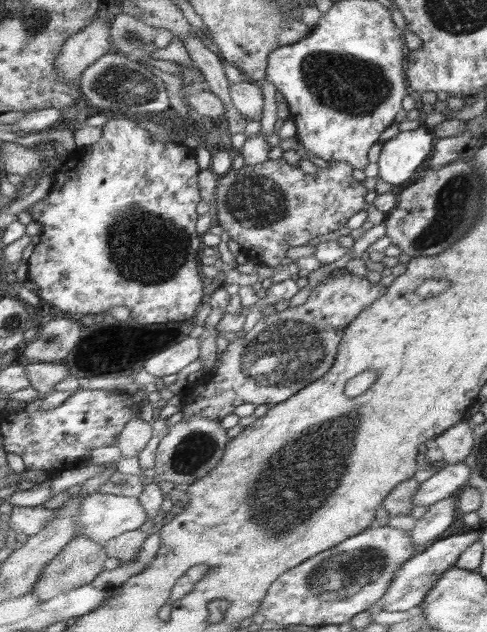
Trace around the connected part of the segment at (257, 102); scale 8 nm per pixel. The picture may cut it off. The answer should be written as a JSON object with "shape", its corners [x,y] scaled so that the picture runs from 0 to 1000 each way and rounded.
{"shape":[[[503,123],[495,130],[472,130],[480,166],[507,184],[511,191],[534,191],[542,176],[538,138]]]}

